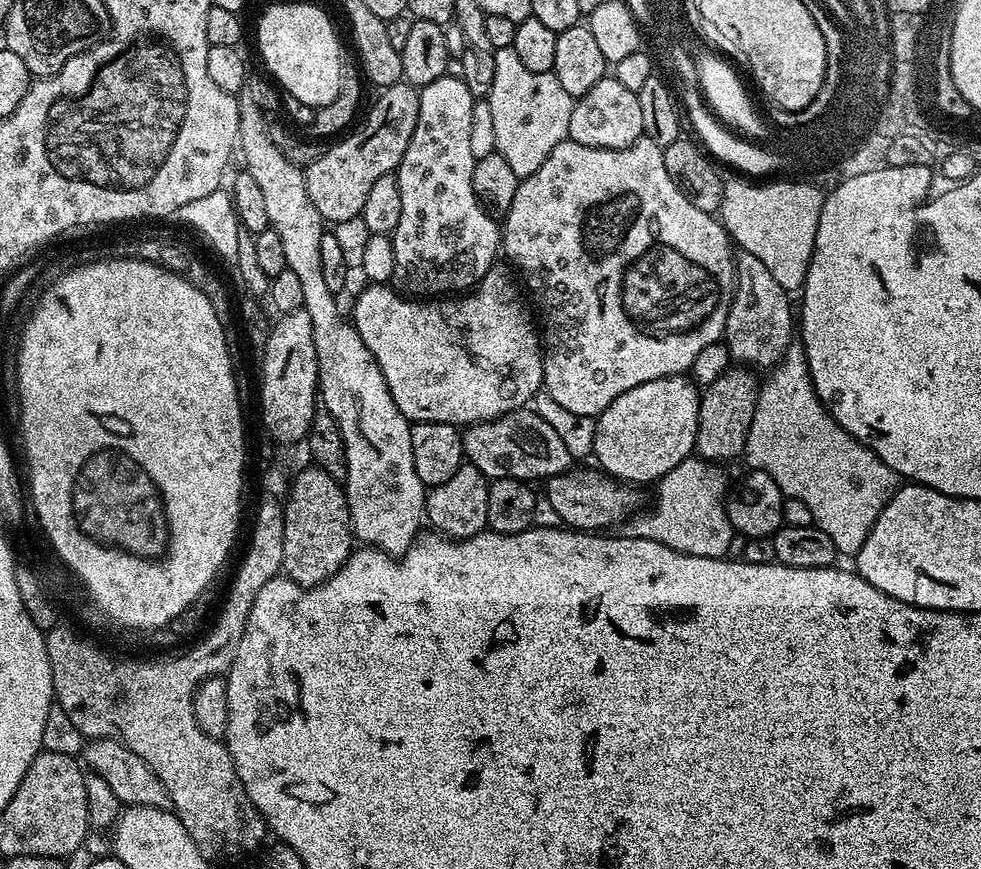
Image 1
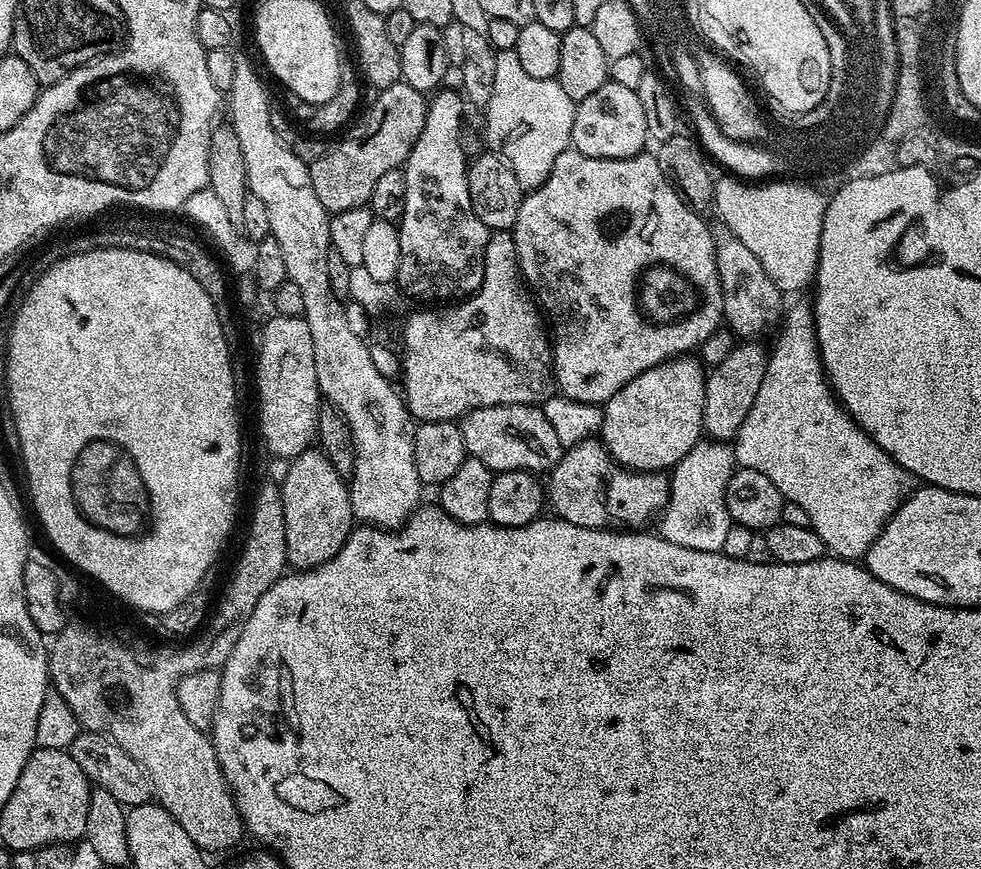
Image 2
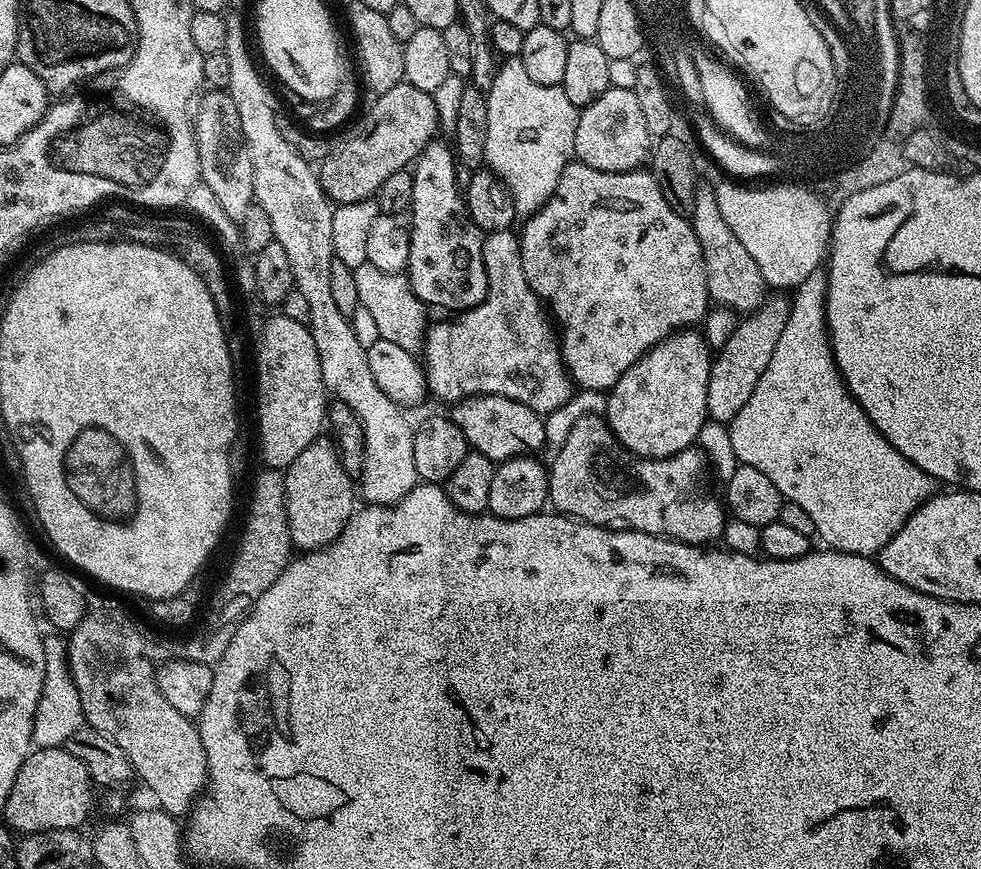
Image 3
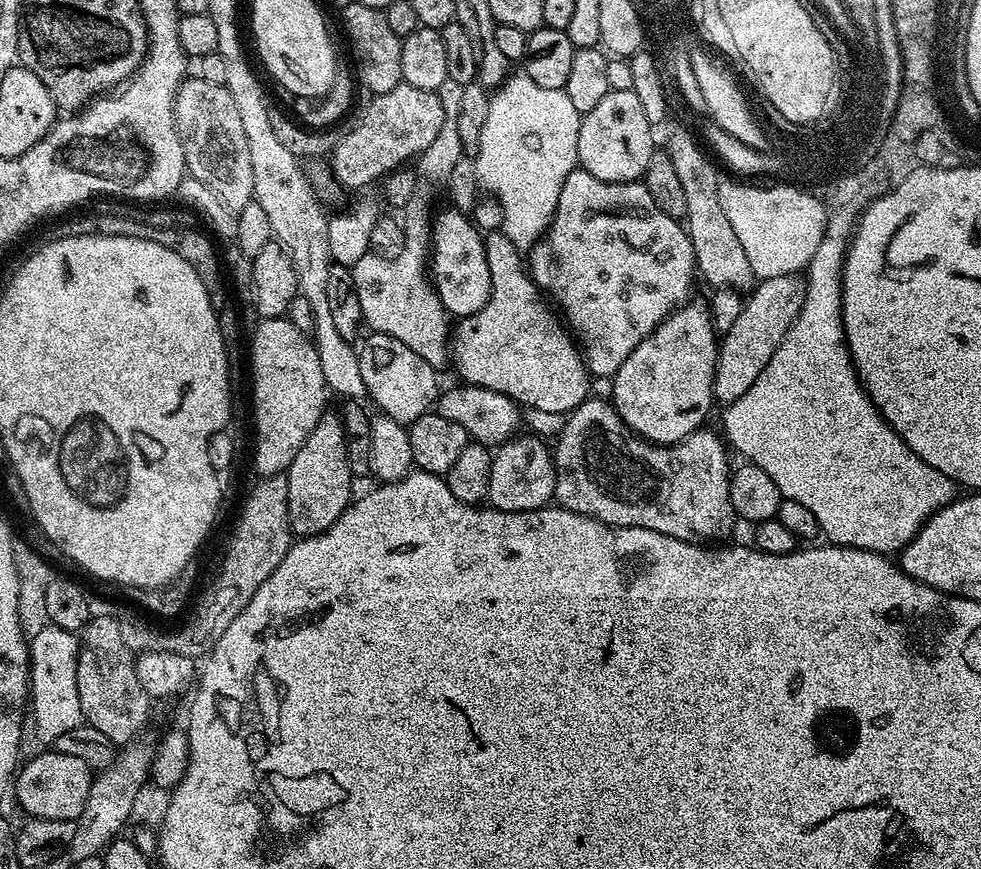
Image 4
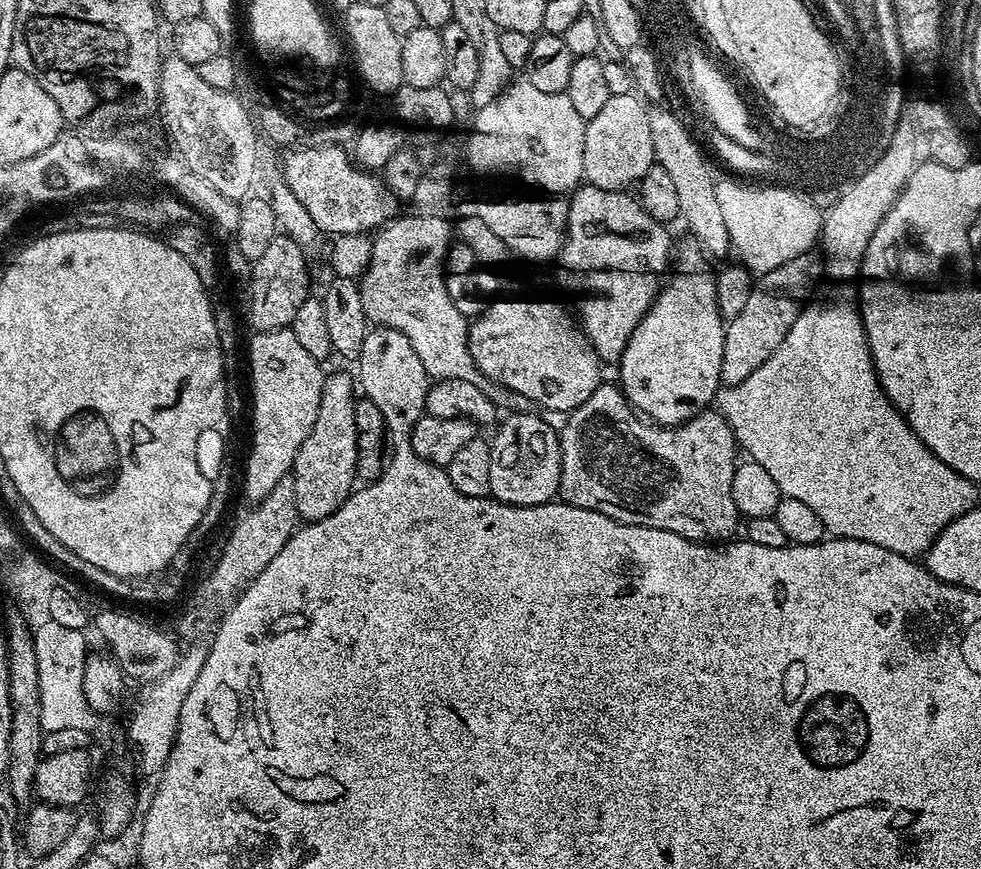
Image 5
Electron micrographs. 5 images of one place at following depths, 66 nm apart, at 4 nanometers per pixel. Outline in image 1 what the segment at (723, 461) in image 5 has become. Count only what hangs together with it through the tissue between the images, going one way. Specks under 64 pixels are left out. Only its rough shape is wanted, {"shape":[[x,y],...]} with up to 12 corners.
{"shape":[[603,471],[550,476],[561,525],[595,533],[637,511],[635,487]]}

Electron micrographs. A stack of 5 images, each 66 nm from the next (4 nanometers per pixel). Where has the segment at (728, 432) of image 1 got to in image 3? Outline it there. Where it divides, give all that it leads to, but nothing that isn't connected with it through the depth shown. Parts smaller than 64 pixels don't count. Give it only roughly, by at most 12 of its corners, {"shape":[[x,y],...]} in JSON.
{"shape":[[769,295],[715,353],[708,419],[729,425],[782,338],[787,295]]}

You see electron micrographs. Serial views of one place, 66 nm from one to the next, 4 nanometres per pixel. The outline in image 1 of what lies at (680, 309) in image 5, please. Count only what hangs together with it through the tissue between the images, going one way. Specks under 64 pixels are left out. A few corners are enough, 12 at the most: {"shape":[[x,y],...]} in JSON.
{"shape":[[684,374],[618,394],[591,455],[655,485],[693,455],[700,397]]}

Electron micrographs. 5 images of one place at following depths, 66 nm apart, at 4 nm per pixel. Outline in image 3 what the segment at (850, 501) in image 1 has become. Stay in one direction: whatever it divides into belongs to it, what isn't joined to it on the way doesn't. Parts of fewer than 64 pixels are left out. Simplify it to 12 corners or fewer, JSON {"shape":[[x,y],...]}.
{"shape":[[828,277],[791,293],[737,461],[831,551],[875,557],[932,497],[848,393]]}

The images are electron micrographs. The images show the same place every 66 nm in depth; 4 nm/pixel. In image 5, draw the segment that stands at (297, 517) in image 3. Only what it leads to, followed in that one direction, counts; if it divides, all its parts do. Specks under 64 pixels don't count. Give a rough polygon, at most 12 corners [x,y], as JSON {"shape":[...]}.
{"shape":[[325,375],[294,458],[296,515],[321,520],[354,491],[358,392]]}

